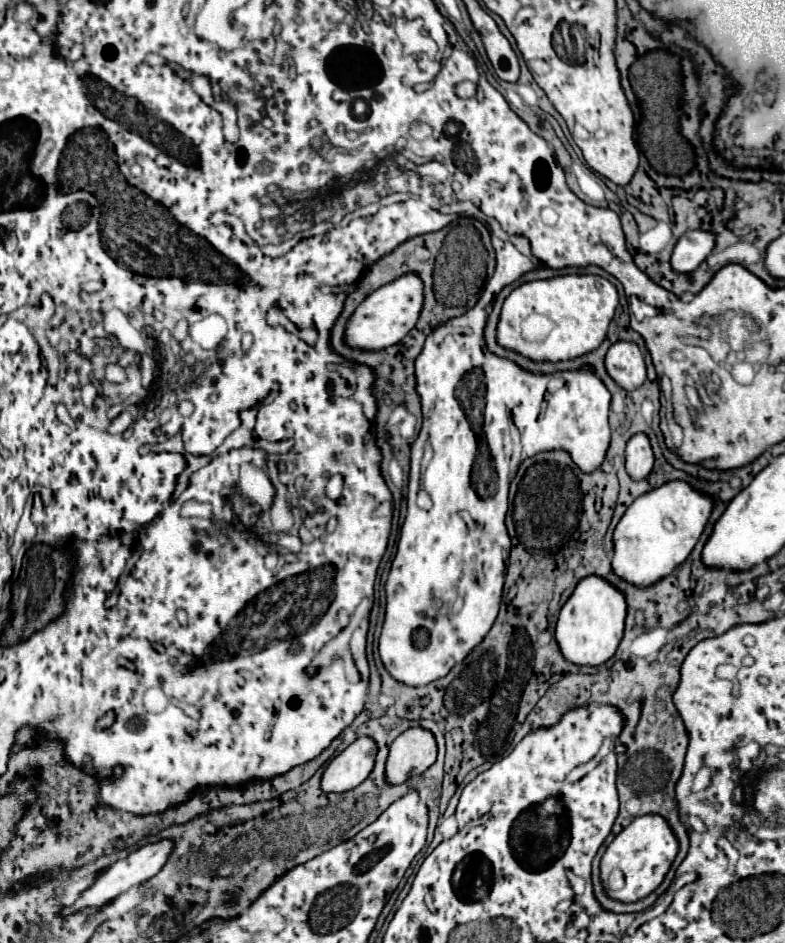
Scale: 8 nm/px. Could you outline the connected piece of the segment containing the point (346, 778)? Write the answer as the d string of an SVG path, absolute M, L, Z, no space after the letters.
M358 737L340 755L336 755L322 775L326 793L344 793L358 787L374 769L378 745L372 737Z

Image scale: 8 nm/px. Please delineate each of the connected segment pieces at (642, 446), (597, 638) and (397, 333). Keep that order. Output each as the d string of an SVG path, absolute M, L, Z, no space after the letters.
M636 433L626 447L626 471L632 479L644 479L654 467L654 451L646 433Z
M598 575L584 577L572 597L564 603L558 625L556 625L556 637L558 645L562 649L562 655L576 663L576 665L602 665L606 663L618 649L622 637L624 637L624 621L628 613L626 595Z
M404 273L402 277L390 281L388 285L370 293L354 311L346 327L346 343L358 349L384 349L386 345L396 345L406 337L424 307L424 281L418 273Z

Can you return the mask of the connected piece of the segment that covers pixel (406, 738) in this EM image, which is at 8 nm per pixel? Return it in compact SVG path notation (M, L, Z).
M422 727L406 729L392 745L386 761L386 779L396 785L414 775L422 775L436 763L438 745L434 733Z

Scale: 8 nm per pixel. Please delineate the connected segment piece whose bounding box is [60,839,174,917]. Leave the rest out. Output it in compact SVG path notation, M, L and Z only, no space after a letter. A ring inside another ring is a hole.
M160 839L160 841L156 841L156 843L142 845L140 849L128 853L128 857L118 859L112 867L108 867L106 873L104 873L92 887L88 887L72 905L64 907L60 915L64 917L64 915L70 915L70 913L74 913L74 911L78 911L78 909L84 909L84 907L100 907L100 905L106 905L106 903L114 901L118 895L122 895L122 893L128 891L130 887L140 885L142 881L148 881L150 877L154 877L154 875L164 867L164 863L166 863L168 857L172 855L172 851L174 851L174 841L172 841L172 839Z

